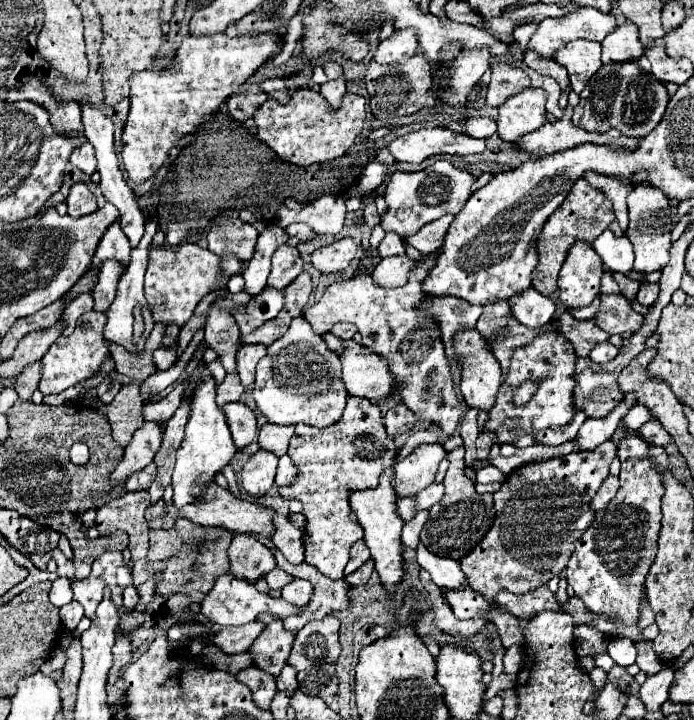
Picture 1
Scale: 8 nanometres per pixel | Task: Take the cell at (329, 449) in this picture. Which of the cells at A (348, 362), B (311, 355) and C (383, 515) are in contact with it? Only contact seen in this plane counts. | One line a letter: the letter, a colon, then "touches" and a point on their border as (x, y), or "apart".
A: touches (363, 397)
B: touches (326, 425)
C: touches (365, 489)

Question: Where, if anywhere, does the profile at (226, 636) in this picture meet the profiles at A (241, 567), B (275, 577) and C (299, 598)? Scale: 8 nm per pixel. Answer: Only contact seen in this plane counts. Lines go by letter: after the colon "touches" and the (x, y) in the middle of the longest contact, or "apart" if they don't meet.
A: apart
B: apart
C: apart

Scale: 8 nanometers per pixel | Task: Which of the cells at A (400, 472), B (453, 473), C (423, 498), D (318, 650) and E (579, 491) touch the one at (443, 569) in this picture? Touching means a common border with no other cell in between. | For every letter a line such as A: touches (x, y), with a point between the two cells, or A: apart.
A: apart
B: touches (438, 555)
C: apart
D: apart
E: touches (465, 573)

